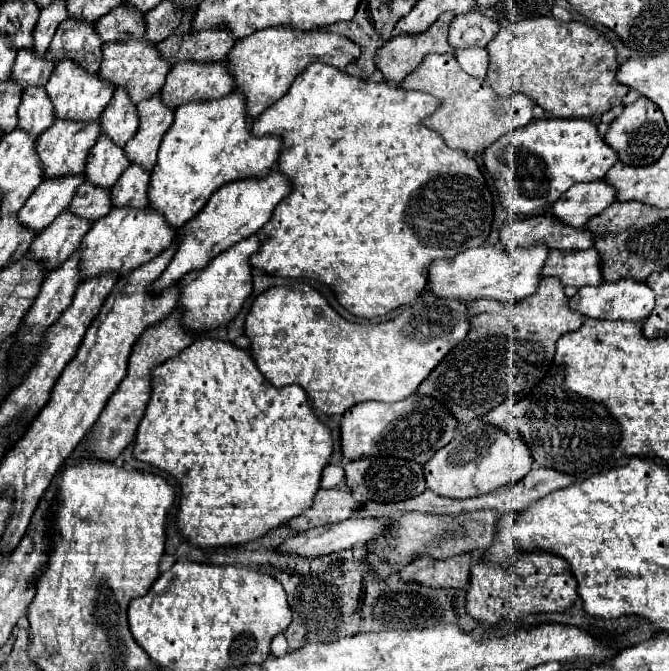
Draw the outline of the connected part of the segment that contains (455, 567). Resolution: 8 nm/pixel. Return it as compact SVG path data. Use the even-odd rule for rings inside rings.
M455 555L449 559L415 559L413 563L405 565L399 573L403 581L419 583L423 587L435 587L435 589L461 589L469 583L469 567L471 567L471 555Z

